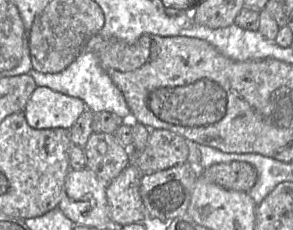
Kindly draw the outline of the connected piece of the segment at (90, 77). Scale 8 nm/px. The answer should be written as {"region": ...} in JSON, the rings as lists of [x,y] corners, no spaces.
{"region":[[[82,52],[65,70],[59,73],[39,73],[32,69],[29,75],[33,77],[37,87],[48,87],[62,94],[81,99],[87,109],[97,112],[112,112],[125,121],[132,119],[132,113],[123,93],[113,83],[109,75],[101,67],[98,57],[93,52]]]}

